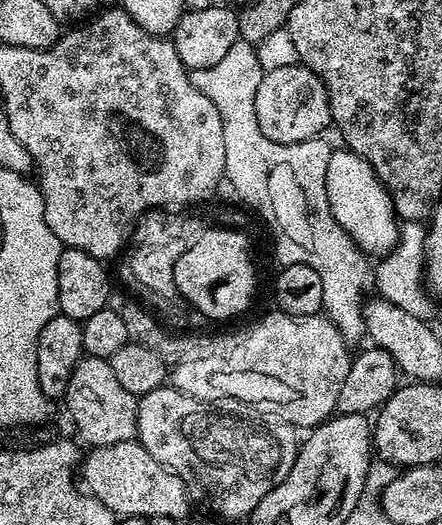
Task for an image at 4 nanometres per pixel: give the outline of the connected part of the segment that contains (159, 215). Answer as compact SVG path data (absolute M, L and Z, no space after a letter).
M172 209L144 212L133 227L132 238L118 259L120 279L125 283L123 286L127 294L135 297L157 316L174 314L182 307L180 290L174 281L174 265L178 265L178 257L182 257L182 253L186 253L186 249L198 241L201 230L202 224L191 219L188 213L177 213Z

